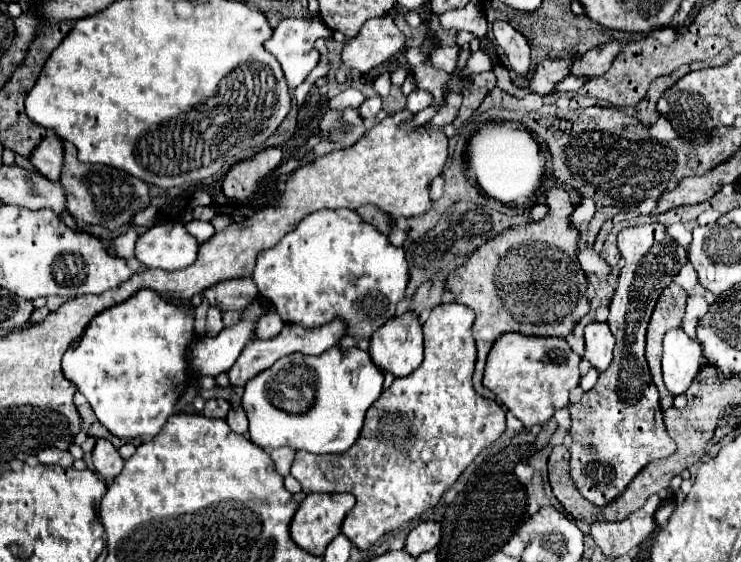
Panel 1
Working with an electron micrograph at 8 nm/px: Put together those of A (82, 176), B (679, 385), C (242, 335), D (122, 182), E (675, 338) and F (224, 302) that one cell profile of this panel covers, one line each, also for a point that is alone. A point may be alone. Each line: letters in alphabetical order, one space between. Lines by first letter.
A D
B E
C
F

